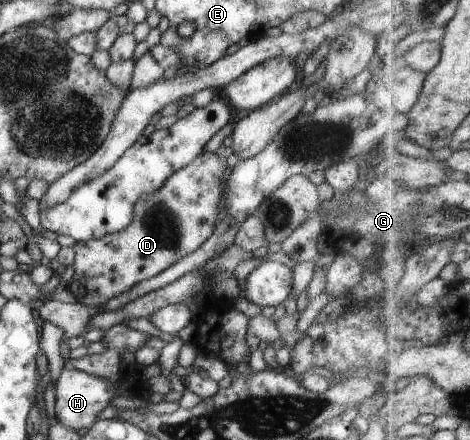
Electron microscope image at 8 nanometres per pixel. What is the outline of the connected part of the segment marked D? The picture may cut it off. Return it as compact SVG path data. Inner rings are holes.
M199 153L188 165L173 171L162 183L161 186L158 186L155 190L152 190L149 194L144 194L143 197L137 199L132 206L132 217L130 218L129 224L123 228L123 230L118 230L117 232L107 233L101 235L99 238L92 239L91 241L79 241L76 242L73 246L74 250L74 261L72 262L72 267L74 273L71 277L70 282L67 285L67 288L70 290L70 293L73 297L76 298L77 303L81 303L82 305L93 307L104 305L109 298L113 298L121 292L125 292L131 288L134 284L141 282L141 280L145 280L147 278L151 278L151 276L165 270L168 266L171 266L174 262L177 262L180 258L183 258L185 254L189 254L189 252L193 252L196 248L199 248L214 229L215 218L217 218L218 208L217 202L219 202L219 198L223 196L222 193L222 184L224 182L224 177L226 176L229 167L225 165L226 158L220 157L217 153Z

